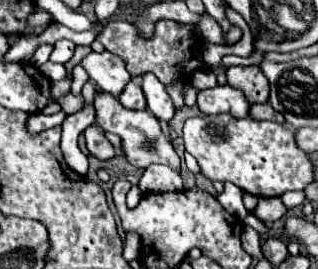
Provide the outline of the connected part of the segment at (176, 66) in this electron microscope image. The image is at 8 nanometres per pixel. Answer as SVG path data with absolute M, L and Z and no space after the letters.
M108 20L98 40L104 44L104 48L108 52L120 56L126 62L128 72L132 76L144 76L144 74L152 72L166 86L170 86L178 80L184 80L184 88L182 88L184 104L186 106L196 104L198 90L192 86L190 76L192 76L192 72L198 70L198 64L202 64L202 48L200 48L200 42L198 42L198 36L196 36L192 24L178 24L172 20L162 20L156 24L154 36L150 40L142 40L130 22Z

